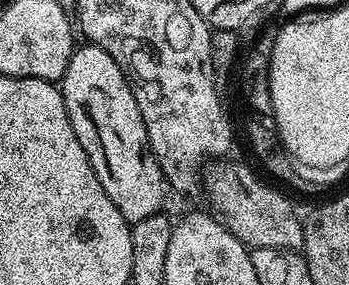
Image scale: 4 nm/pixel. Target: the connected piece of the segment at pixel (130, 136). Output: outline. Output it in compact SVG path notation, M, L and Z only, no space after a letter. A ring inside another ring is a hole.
M90 43L80 44L71 54L61 88L69 123L73 123L73 131L77 139L81 139L81 147L85 147L85 155L89 155L97 183L101 183L105 195L113 199L113 207L117 207L129 223L149 219L149 215L160 212L164 208L163 172L151 154L131 84L113 55Z

